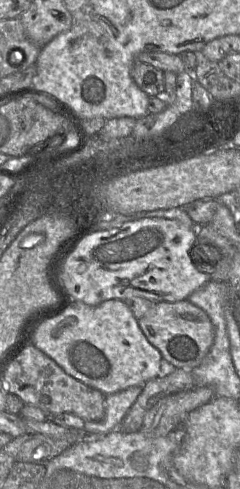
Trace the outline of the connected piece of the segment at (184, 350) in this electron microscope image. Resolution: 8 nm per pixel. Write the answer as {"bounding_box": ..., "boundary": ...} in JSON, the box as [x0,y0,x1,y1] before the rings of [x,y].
{"bounding_box":[139,299,214,370],"boundary":[[[187,299],[176,302],[157,302],[140,319],[139,326],[148,341],[156,347],[164,360],[176,368],[193,370],[209,353],[214,342],[214,328],[207,313]]]}

